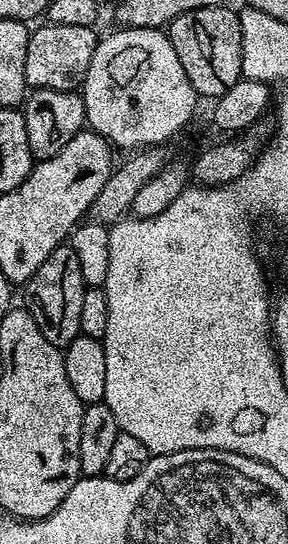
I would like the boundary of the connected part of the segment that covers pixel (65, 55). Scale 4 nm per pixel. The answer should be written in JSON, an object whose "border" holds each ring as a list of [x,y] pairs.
{"border":[[[44,23],[44,28],[35,28],[29,38],[29,46],[25,50],[25,78],[28,89],[44,88],[45,90],[76,91],[87,77],[89,62],[93,62],[93,50],[97,43],[94,27],[57,25]]]}

